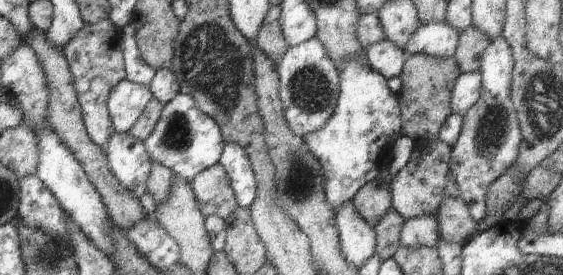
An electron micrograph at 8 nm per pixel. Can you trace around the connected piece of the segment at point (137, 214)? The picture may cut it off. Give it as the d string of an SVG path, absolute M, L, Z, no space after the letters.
M33 30L24 40L26 45L30 46L38 56L42 69L47 77L49 89L49 108L47 113L47 123L55 130L59 138L68 146L68 149L74 154L74 157L80 162L83 170L88 175L89 180L101 195L101 200L106 208L106 213L111 221L122 229L132 227L136 222L141 222L144 218L152 218L145 215L142 209L141 201L132 195L112 173L108 165L108 158L104 155L103 149L96 145L86 131L80 103L77 100L77 93L74 87L73 77L69 70L66 58L60 48L55 48L45 36L45 32Z

